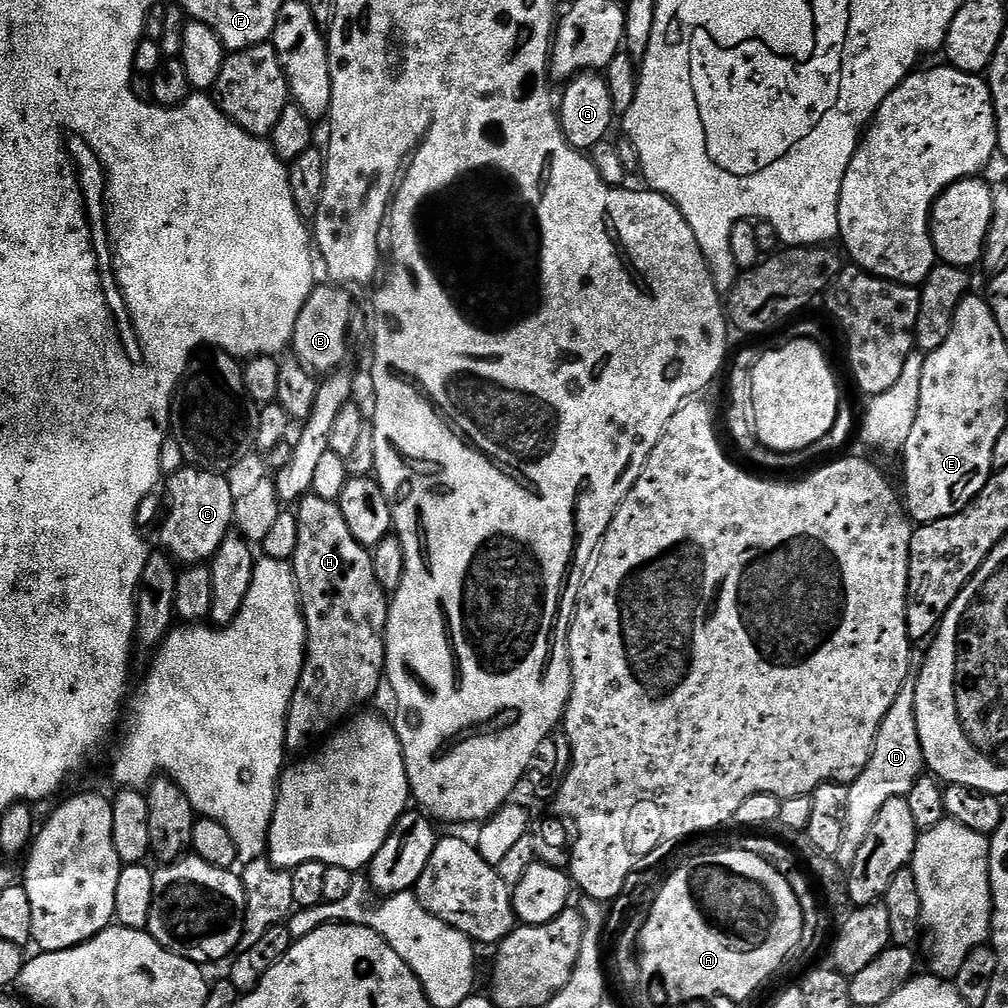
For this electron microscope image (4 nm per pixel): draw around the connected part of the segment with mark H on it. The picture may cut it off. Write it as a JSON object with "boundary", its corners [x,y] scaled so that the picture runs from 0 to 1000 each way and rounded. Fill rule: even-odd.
{"boundary":[[[307,490],[296,497],[292,507],[296,518],[296,542],[288,559],[294,571],[306,639],[302,643],[302,664],[286,701],[282,740],[287,747],[302,748],[334,720],[340,719],[350,707],[360,703],[364,694],[371,693],[377,679],[379,683],[383,671],[381,623],[385,619],[387,591],[379,585],[375,573],[371,571],[368,547],[360,544],[351,530],[347,530],[347,522],[343,522],[343,514],[339,514],[334,497]]]}

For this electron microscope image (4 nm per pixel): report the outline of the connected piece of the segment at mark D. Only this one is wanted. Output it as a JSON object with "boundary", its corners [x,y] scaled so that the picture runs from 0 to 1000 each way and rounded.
{"boundary":[[[903,669],[899,677],[895,677],[891,692],[887,692],[883,708],[875,712],[875,720],[871,724],[863,748],[863,756],[855,764],[855,768],[851,768],[851,772],[841,779],[839,819],[835,827],[835,839],[831,839],[831,847],[828,850],[831,859],[839,863],[844,861],[847,851],[851,851],[851,842],[855,840],[855,835],[859,835],[859,827],[863,827],[863,819],[867,819],[867,812],[871,812],[871,804],[875,804],[876,798],[883,796],[883,792],[900,790],[918,762],[915,736],[911,732],[909,672]]]}

